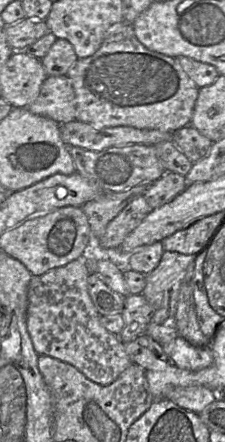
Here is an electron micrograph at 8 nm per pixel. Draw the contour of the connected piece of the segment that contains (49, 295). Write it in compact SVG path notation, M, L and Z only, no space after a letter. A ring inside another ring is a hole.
M82 256L62 267L53 268L39 276L32 276L28 288L26 316L27 331L39 355L47 355L68 362L87 378L101 385L109 385L133 362L126 353L124 342L109 332L100 322L100 315L88 293L89 269Z

